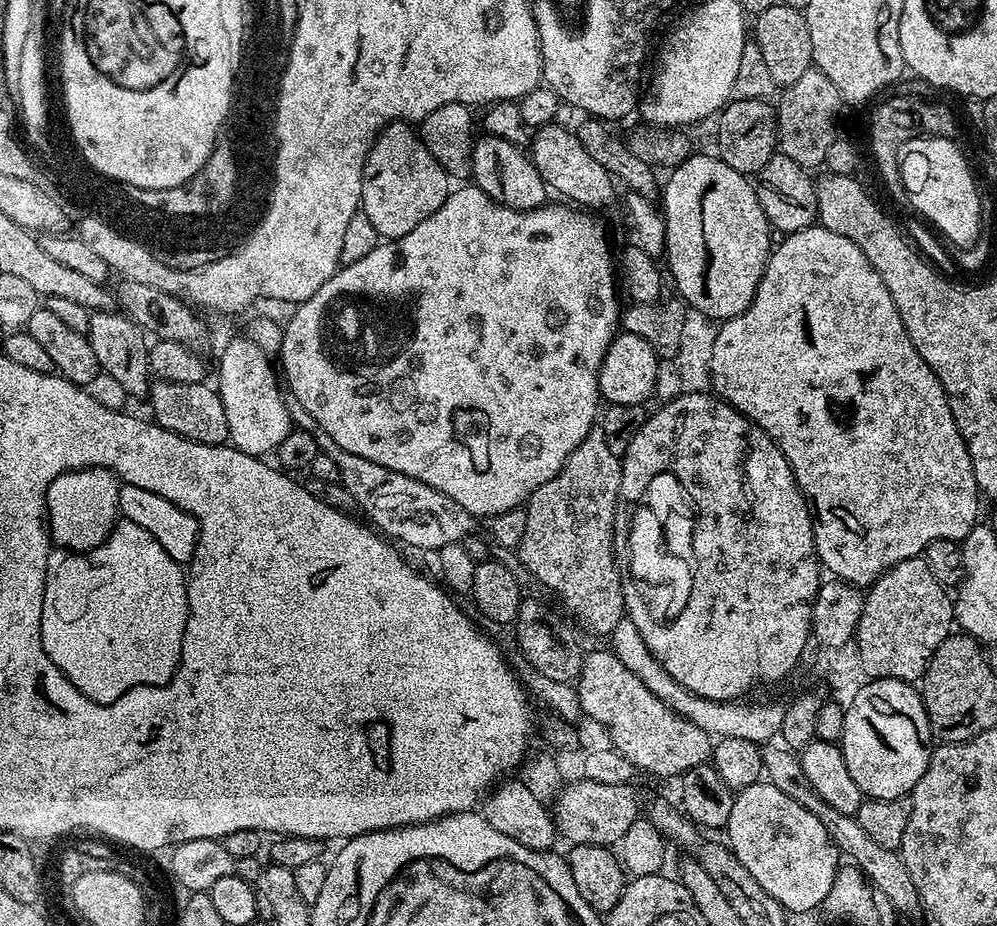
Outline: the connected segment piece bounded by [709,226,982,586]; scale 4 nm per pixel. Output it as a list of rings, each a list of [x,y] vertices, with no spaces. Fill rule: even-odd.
[[[819,226],[787,233],[781,240],[784,241],[781,244],[779,241],[769,255],[768,265],[764,268],[760,285],[748,309],[723,321],[718,327],[709,368],[710,388],[720,399],[732,408],[737,408],[747,420],[753,420],[765,434],[772,437],[788,459],[788,465],[796,476],[796,484],[814,513],[816,554],[821,565],[827,571],[829,568],[832,571],[829,573],[835,579],[857,586],[871,586],[880,573],[893,568],[898,562],[921,555],[930,542],[963,542],[966,534],[970,534],[970,530],[974,530],[981,519],[980,487],[974,478],[974,466],[970,462],[966,442],[954,422],[942,382],[938,382],[932,367],[921,358],[918,350],[914,350],[914,342],[910,342],[906,326],[902,326],[902,318],[894,306],[894,298],[890,298],[890,290],[886,290],[882,278],[874,266],[870,266],[866,254],[862,254],[862,250],[858,250],[850,238],[842,238],[842,234],[834,234]]]

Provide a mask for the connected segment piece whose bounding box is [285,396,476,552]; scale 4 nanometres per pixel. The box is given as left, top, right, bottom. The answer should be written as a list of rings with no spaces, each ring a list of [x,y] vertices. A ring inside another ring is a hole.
[[[288,396],[285,397],[285,402],[293,427],[311,434],[321,455],[326,455],[337,463],[339,483],[342,484],[344,491],[354,498],[357,509],[365,513],[362,514],[367,521],[387,539],[420,550],[438,552],[442,546],[461,543],[466,538],[464,536],[473,530],[476,518],[448,495],[434,490],[432,486],[418,479],[410,478],[409,475],[398,474],[397,471],[388,470],[386,466],[343,451],[298,399]]]

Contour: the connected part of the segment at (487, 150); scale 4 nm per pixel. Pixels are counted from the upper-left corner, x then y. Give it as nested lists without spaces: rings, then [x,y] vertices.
[[[489,134],[482,136],[481,140],[479,137],[472,145],[471,179],[475,187],[505,208],[516,208],[519,212],[525,212],[531,208],[544,207],[549,199],[550,189],[544,183],[542,174],[538,174],[531,155],[521,145],[512,144],[506,138]]]

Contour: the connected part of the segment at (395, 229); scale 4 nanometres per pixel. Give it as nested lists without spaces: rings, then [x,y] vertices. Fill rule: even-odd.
[[[393,122],[380,131],[364,163],[360,208],[381,238],[397,240],[402,234],[410,234],[418,222],[426,222],[446,202],[449,191],[448,173],[426,150],[419,131],[411,123]]]

